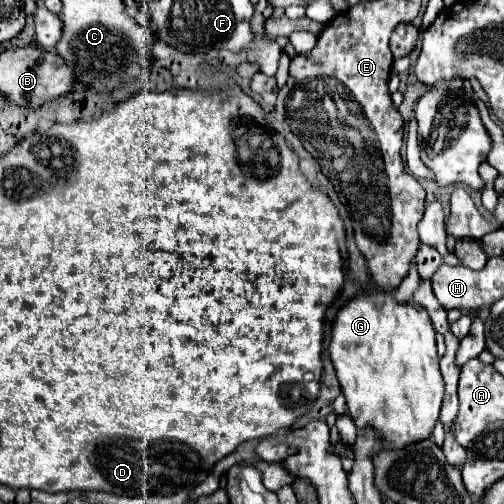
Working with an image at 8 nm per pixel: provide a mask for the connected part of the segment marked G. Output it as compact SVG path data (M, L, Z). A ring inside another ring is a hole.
M380 289L348 299L346 305L338 309L332 323L330 357L338 373L342 393L346 395L348 411L358 429L372 425L390 447L404 447L430 437L440 413L444 381L438 369L436 331L424 307L418 307L414 301L398 303L394 293L384 293Z

